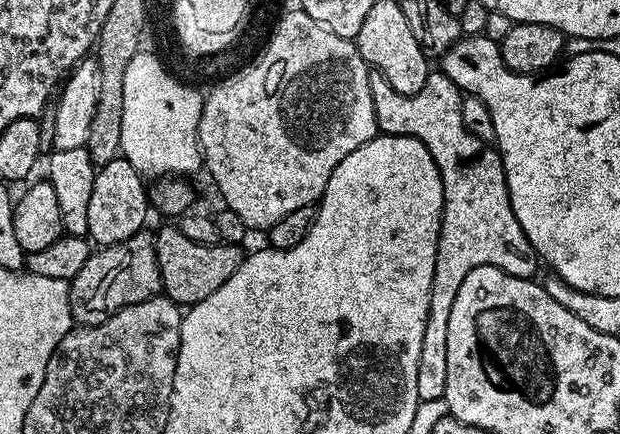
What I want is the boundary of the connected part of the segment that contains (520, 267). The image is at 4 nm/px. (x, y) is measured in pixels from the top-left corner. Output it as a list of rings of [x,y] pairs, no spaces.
[[[371,70],[370,88],[372,101],[376,109],[378,130],[384,135],[407,135],[419,139],[432,153],[432,161],[436,161],[436,169],[442,178],[442,227],[438,231],[438,252],[436,253],[436,269],[432,273],[432,293],[428,301],[428,317],[424,325],[424,341],[420,345],[420,365],[416,365],[416,393],[421,401],[445,399],[448,385],[448,313],[452,313],[452,301],[456,301],[456,289],[472,273],[472,269],[480,269],[484,265],[499,267],[512,277],[534,279],[534,266],[540,260],[534,253],[534,247],[528,241],[524,229],[520,229],[520,221],[512,213],[510,190],[504,177],[502,158],[491,144],[477,139],[464,125],[462,116],[463,92],[454,84],[454,80],[441,73],[432,73],[428,81],[424,81],[424,89],[415,95],[401,95],[384,81],[379,71]]]

